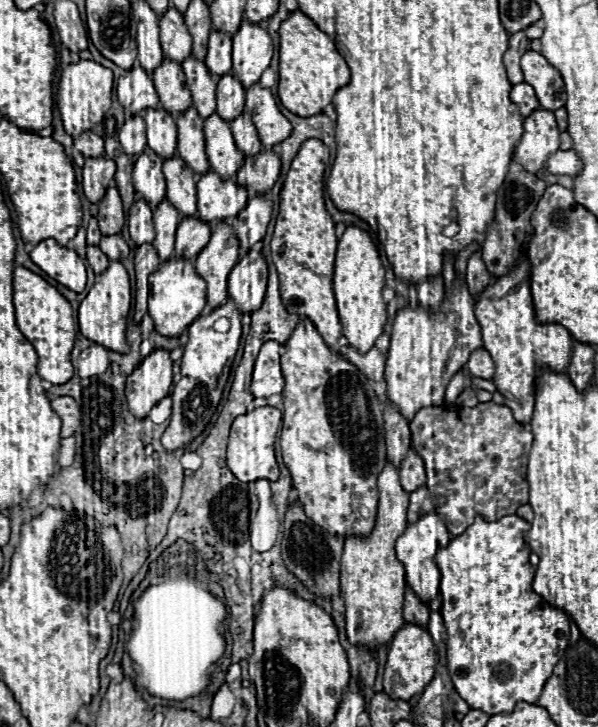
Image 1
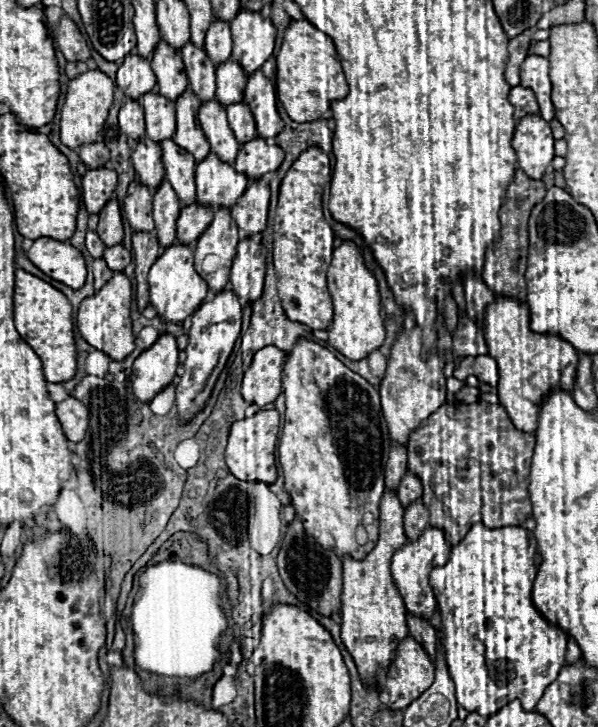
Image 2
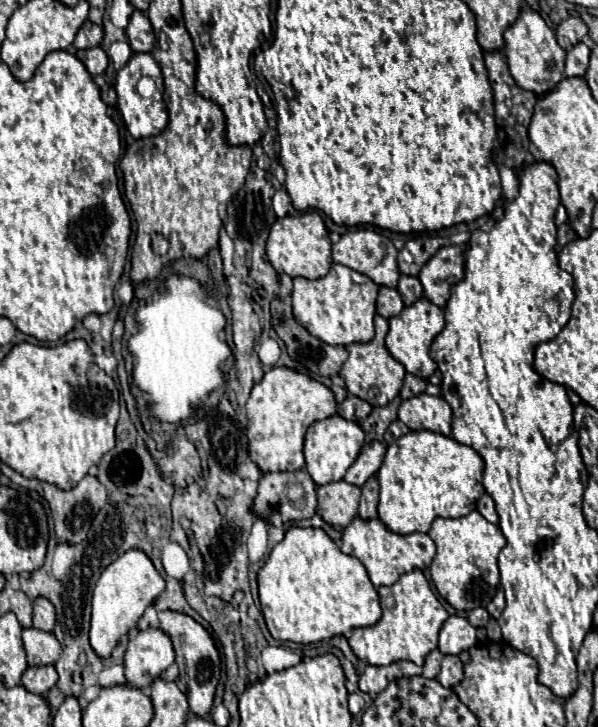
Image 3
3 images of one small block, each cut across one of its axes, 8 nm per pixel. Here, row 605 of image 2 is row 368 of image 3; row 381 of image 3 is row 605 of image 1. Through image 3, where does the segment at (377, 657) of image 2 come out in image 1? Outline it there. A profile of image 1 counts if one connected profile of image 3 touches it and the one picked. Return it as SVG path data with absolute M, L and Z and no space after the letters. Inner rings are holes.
M386 464L382 474L378 476L378 488L378 518L372 534L366 538L348 538L340 562L340 594L346 606L344 620L348 642L358 648L364 646L372 652L386 642L392 642L394 634L406 624L402 618L406 580L404 568L400 566L394 552L394 542L406 530L408 494L402 490L398 470L392 464Z

